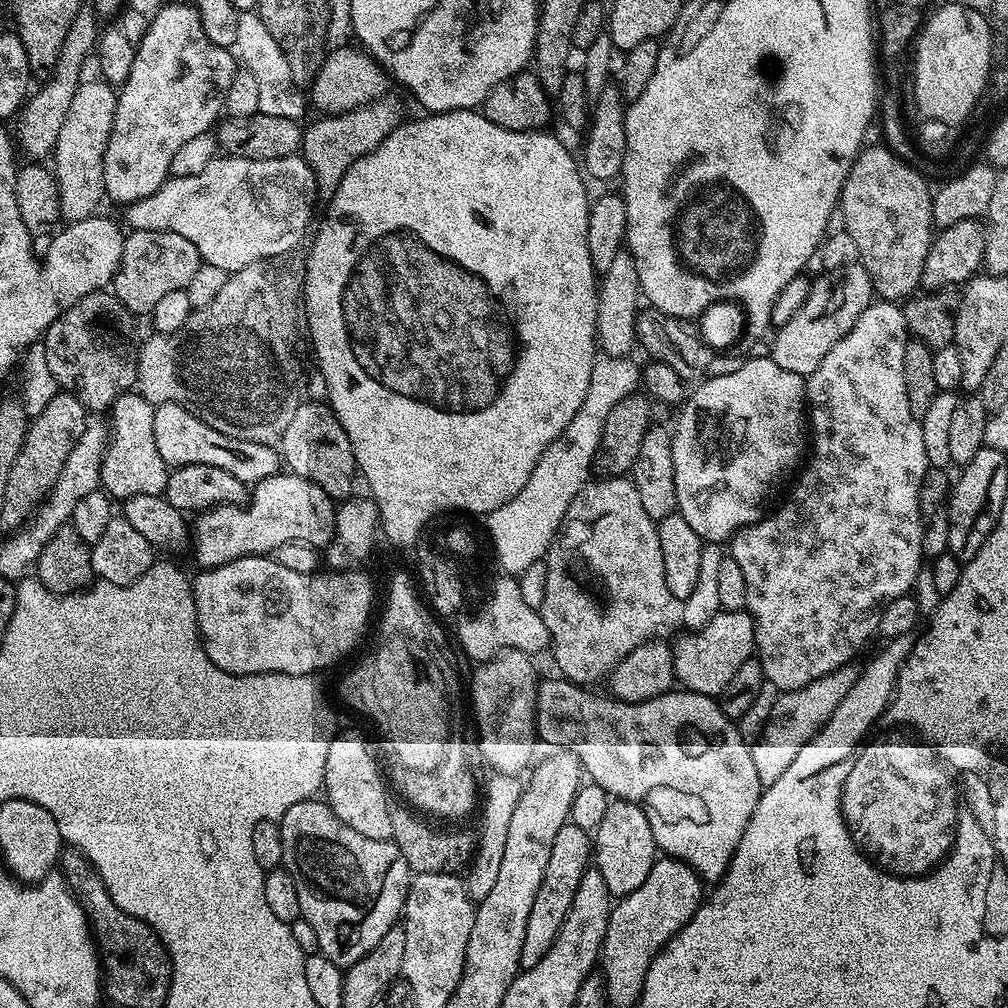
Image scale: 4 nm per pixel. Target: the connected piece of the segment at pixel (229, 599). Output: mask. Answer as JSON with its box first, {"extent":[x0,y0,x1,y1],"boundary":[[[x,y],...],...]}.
{"extent":[191,554,372,676],"boundary":[[[264,554],[243,556],[191,577],[196,625],[218,670],[235,676],[310,676],[340,660],[360,640],[372,612],[372,580],[364,570],[298,574]]]}

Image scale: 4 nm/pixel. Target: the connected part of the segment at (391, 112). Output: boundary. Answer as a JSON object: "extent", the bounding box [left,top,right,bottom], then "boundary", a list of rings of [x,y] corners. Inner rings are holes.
{"extent":[302,94,405,202],"boundary":[[[385,94],[369,104],[359,104],[349,112],[339,112],[336,116],[321,115],[320,120],[303,129],[304,142],[302,155],[310,170],[314,170],[316,190],[321,201],[327,202],[336,193],[336,187],[342,182],[346,170],[358,162],[370,150],[377,148],[394,130],[405,123],[404,104],[393,94]]]}

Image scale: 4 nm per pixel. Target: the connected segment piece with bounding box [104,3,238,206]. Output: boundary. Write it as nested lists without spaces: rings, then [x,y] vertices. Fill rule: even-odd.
[[[191,3],[188,4],[168,4],[165,8],[160,8],[148,21],[148,29],[145,37],[142,38],[140,44],[135,45],[136,53],[134,54],[134,62],[130,69],[129,77],[126,78],[124,84],[119,89],[116,98],[116,113],[114,114],[114,126],[112,133],[106,144],[106,154],[104,155],[104,195],[110,201],[120,204],[119,206],[127,206],[138,202],[142,198],[146,198],[150,194],[154,194],[154,190],[158,190],[172,176],[172,163],[174,162],[174,154],[178,154],[178,150],[185,142],[190,142],[190,138],[195,138],[198,134],[206,134],[212,132],[217,127],[218,121],[224,112],[224,99],[226,98],[226,90],[230,90],[230,82],[234,78],[238,67],[238,60],[229,49],[222,46],[214,46],[214,42],[210,42],[210,38],[206,38],[206,30],[202,30],[202,18],[198,14],[198,10]]]

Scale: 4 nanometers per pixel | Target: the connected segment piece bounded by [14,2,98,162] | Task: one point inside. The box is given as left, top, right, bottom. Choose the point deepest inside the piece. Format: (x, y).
(41, 117)

